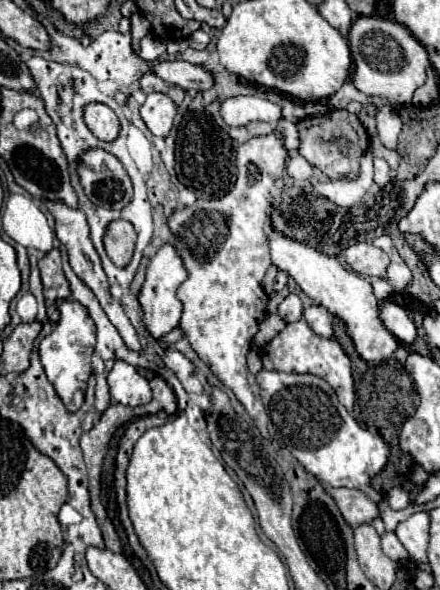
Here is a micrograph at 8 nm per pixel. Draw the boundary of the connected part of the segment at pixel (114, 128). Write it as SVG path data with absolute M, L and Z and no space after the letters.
M101 102L87 104L83 108L83 120L99 140L115 140L115 136L119 134L119 120L107 104Z

